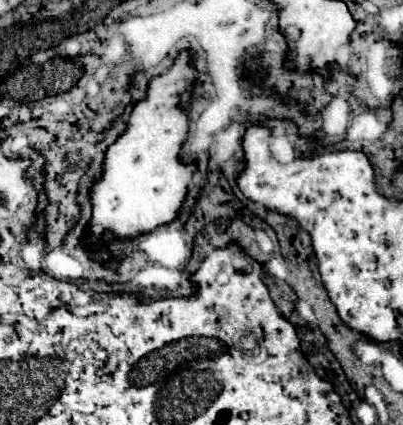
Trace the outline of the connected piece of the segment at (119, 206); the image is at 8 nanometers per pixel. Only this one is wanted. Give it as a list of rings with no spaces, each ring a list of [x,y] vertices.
[[[183,51],[171,69],[149,81],[147,99],[135,103],[129,129],[107,149],[103,175],[91,189],[93,237],[83,239],[83,245],[101,245],[105,229],[109,229],[117,239],[131,239],[177,217],[187,195],[187,185],[197,171],[195,165],[181,165],[179,161],[181,145],[187,139],[185,109],[193,91],[191,81],[195,77],[197,71],[191,63],[191,53]]]

